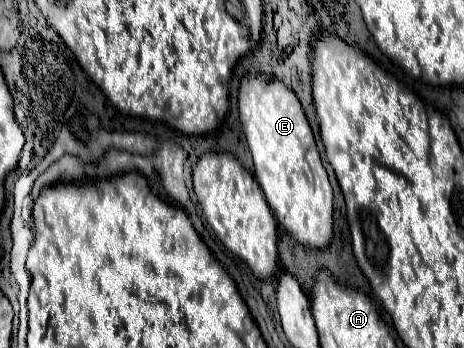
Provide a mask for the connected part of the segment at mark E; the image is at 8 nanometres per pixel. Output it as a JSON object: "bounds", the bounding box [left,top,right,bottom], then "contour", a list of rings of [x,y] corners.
{"bounds":[239,75,333,247],"contour":[[[247,75],[239,87],[239,117],[253,155],[255,179],[273,215],[301,245],[325,247],[333,237],[333,189],[297,95],[275,77]]]}

